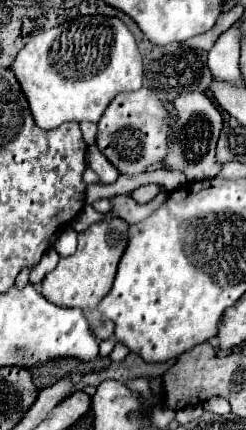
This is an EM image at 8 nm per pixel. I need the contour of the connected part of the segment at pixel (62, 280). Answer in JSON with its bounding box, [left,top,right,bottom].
[43,219,127,341]

